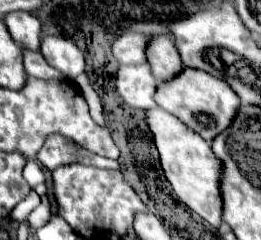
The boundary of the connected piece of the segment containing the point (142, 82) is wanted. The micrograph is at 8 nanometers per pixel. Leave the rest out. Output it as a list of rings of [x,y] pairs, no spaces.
[[[149,64],[141,66],[121,66],[115,80],[119,96],[131,106],[149,110],[155,106],[153,94],[157,90],[157,80],[151,74]]]

